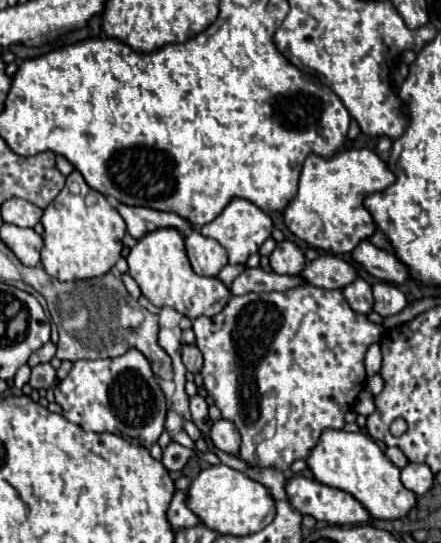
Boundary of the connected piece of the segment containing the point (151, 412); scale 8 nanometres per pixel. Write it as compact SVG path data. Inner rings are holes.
M130 349L114 359L76 361L68 377L56 385L54 395L56 403L62 409L62 415L70 423L80 425L84 431L106 431L122 435L126 439L146 439L134 441L146 449L158 443L160 435L164 433L168 403L156 383L150 361L138 349Z

